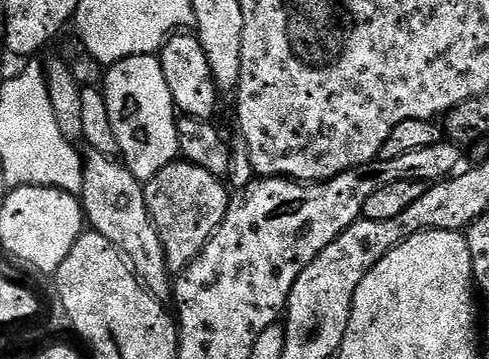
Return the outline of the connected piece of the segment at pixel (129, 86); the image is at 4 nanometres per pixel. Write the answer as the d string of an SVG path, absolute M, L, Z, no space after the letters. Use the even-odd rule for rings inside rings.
M153 54L128 56L105 71L104 93L108 104L108 120L116 132L121 161L145 184L170 162L179 157L178 119L168 80L164 80L161 57Z

